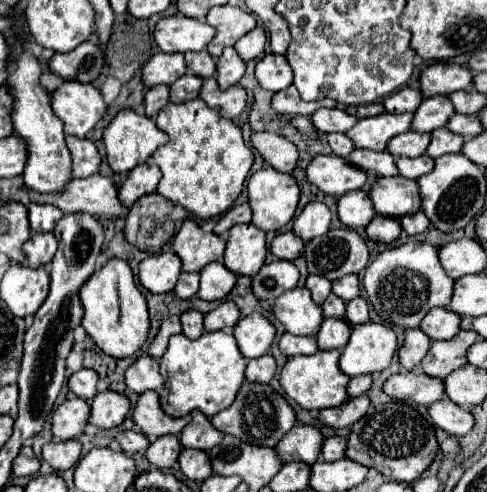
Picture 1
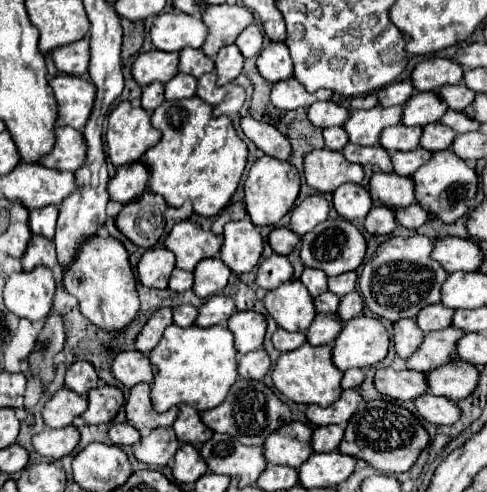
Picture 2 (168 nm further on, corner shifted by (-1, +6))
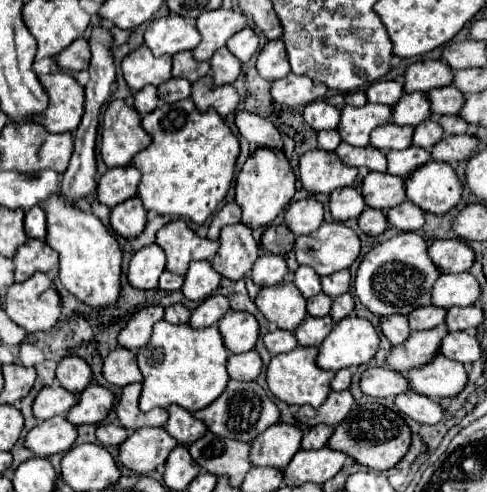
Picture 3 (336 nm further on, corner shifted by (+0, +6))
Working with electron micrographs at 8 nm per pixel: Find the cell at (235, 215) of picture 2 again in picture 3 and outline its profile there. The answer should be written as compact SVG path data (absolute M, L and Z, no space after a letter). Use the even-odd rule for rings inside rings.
M229 202L225 204L211 220L209 224L209 232L207 232L207 238L209 240L217 240L219 238L219 230L225 226L225 224L235 224L241 220L241 208L235 204L235 202Z

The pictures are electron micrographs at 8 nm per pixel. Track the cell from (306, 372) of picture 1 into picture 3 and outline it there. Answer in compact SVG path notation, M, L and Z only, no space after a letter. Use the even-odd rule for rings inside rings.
M297 346L295 350L287 352L287 354L277 354L273 356L273 360L267 366L267 386L269 390L283 402L287 402L289 406L303 406L303 404L311 404L315 408L319 408L327 396L329 396L329 384L335 376L335 372L323 370L317 366L317 354L319 348L311 346Z

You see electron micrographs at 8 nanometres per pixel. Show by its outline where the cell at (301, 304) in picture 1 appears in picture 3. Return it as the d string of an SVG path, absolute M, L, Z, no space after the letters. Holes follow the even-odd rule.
M293 282L261 288L255 304L269 322L289 332L293 332L307 316L305 298L301 296L301 292L297 292Z

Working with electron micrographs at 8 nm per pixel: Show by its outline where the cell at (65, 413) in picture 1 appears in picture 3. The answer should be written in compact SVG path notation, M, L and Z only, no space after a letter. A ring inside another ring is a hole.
M49 386L43 388L35 402L33 402L33 414L39 420L49 420L51 416L65 416L69 408L73 408L77 402L77 396L61 386Z

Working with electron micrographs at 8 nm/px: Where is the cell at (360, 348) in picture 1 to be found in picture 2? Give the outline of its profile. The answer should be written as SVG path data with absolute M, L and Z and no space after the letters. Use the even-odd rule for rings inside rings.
M356 316L346 322L332 346L332 362L338 370L366 368L384 360L390 336L378 318Z

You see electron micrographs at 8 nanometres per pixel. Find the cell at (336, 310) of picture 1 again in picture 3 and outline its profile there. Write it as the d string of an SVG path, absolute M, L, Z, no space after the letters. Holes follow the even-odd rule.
M323 292L313 296L313 300L307 300L307 312L311 316L327 316L331 312L331 298Z

